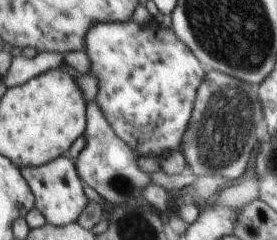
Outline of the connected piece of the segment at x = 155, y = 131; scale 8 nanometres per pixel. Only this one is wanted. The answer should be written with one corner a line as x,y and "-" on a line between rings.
133,19
125,23
99,23
85,37
85,54
90,61
89,73
98,80
95,101
115,134
129,145
136,156
159,158
170,151
181,151
181,139
206,71
177,33
154,19
142,24

